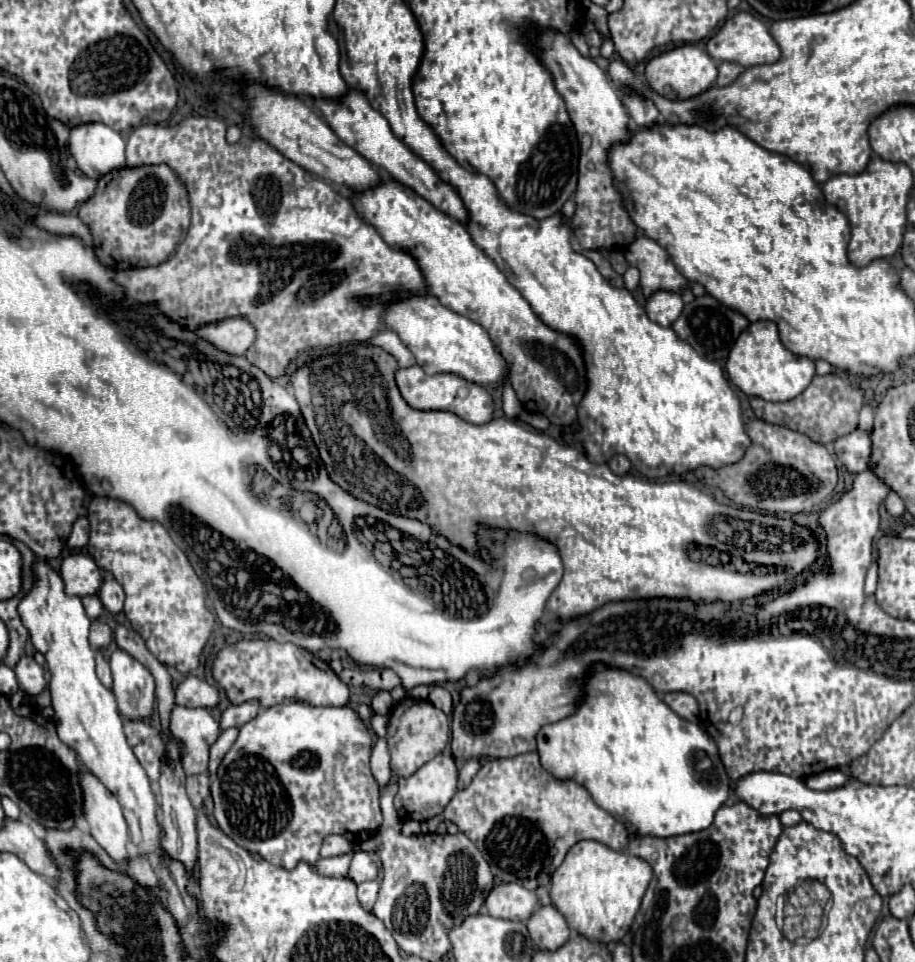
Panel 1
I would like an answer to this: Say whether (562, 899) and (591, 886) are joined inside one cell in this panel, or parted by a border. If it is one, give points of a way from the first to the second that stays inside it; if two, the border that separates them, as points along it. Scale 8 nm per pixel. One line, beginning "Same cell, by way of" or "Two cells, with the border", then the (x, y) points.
Same cell, by way of (582, 884)

